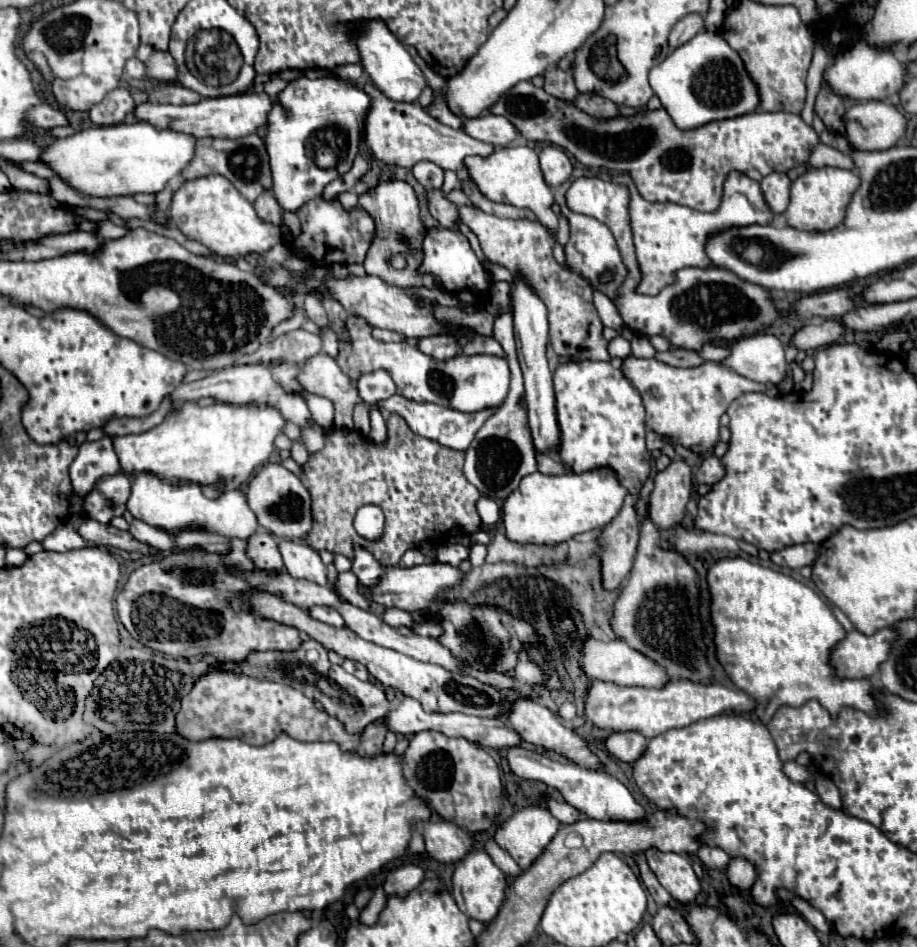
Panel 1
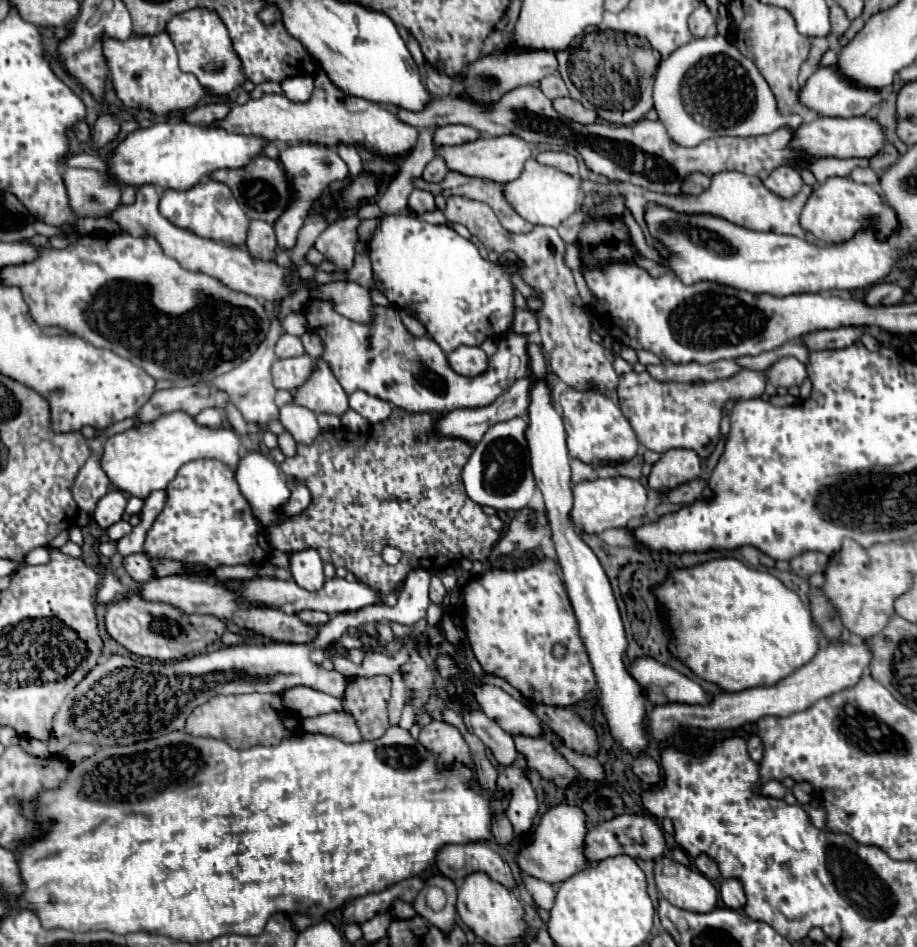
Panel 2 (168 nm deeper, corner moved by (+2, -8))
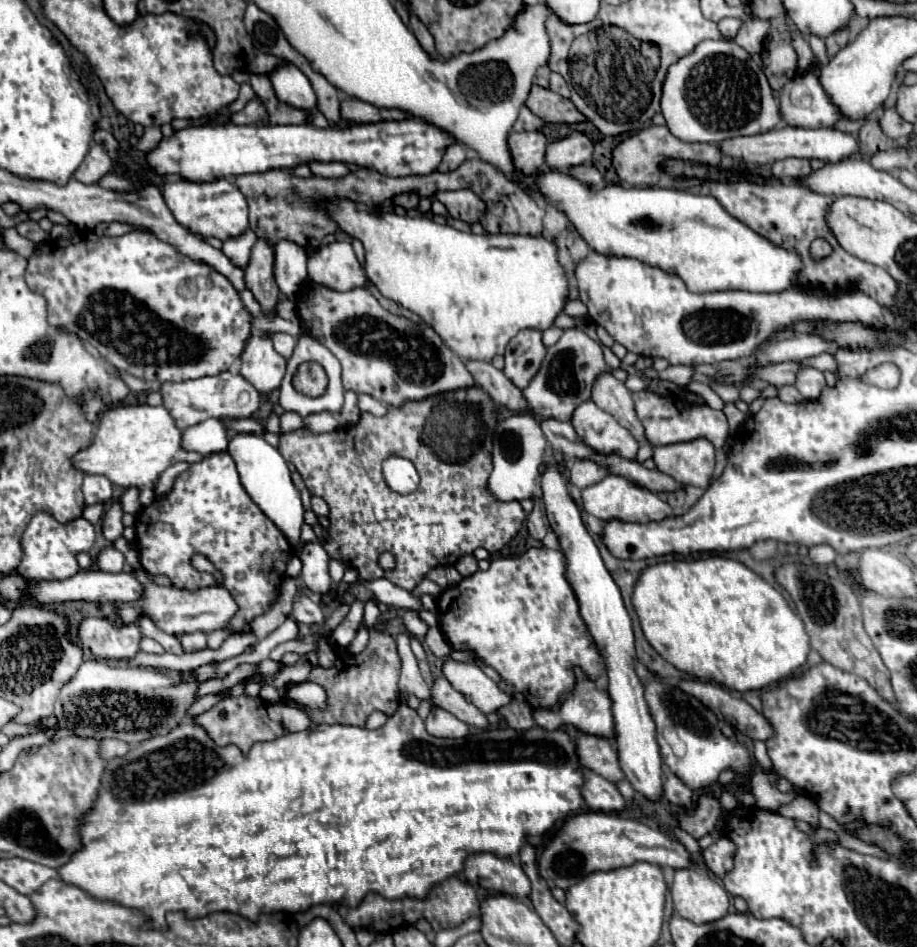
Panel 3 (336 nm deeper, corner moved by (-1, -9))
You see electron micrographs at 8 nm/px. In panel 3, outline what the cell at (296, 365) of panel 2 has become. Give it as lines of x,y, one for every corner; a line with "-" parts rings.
267,335
251,337
247,341
247,347
241,355
243,367
241,375
261,393
279,389
283,381
283,373
287,369
287,359
279,357
275,353
273,343

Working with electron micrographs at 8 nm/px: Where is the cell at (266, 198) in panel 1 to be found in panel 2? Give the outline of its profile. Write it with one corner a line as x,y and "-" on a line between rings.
252,220
248,228
246,246
254,260
274,262
274,252
278,248
274,228
270,224
264,224
264,220

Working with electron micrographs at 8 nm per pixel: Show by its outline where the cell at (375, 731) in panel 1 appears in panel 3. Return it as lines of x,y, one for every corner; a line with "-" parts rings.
379,629
371,631
369,645
363,653
359,655
349,655
349,653
339,653
337,663
331,669
321,669
315,667
309,675
309,681
315,681
327,689
329,695
329,707
325,711
307,711
311,717
313,725
325,723
325,725
353,725
353,727
363,727
365,719
373,711
381,711
387,717
395,713
399,707
399,689
397,689
397,679
399,679
399,655
395,647
395,639

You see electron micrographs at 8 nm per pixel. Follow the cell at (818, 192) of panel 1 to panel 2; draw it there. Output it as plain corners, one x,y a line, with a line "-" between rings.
828,178
824,184
820,184
812,196
808,198
800,224
806,232
810,232
818,242
822,244
840,244
850,240
854,234
858,234
864,228
872,228
878,240
890,238
890,234
900,230
900,222
896,218
896,212
884,204
884,200
866,184
856,184
848,178

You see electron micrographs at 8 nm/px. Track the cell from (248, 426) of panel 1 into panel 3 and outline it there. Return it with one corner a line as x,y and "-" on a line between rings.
119,405
107,409
101,415
93,443
73,457
73,465
83,473
105,475
113,485
121,485
125,489
139,489
141,505
149,505
155,499
155,481
167,467
181,461
191,465
203,459
201,453
187,451
181,445
181,439
183,431
175,425
171,413
167,413
165,407

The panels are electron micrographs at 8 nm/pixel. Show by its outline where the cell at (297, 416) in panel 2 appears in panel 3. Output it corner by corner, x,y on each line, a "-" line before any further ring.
313,413
303,417
305,429
311,429
311,433
325,433
325,431
335,431
339,427
339,421
331,413

